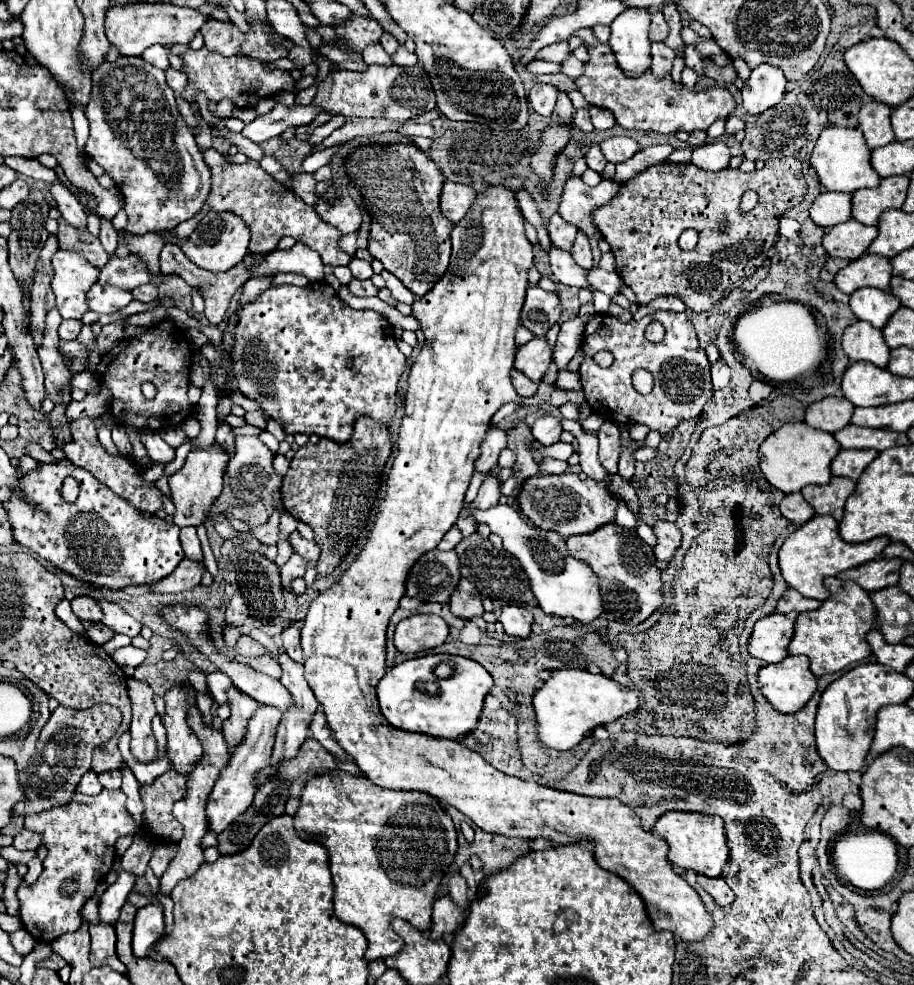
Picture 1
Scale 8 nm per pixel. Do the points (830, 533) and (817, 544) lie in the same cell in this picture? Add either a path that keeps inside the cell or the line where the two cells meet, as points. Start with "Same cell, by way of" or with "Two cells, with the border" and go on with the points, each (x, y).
Same cell, by way of (823, 538)

